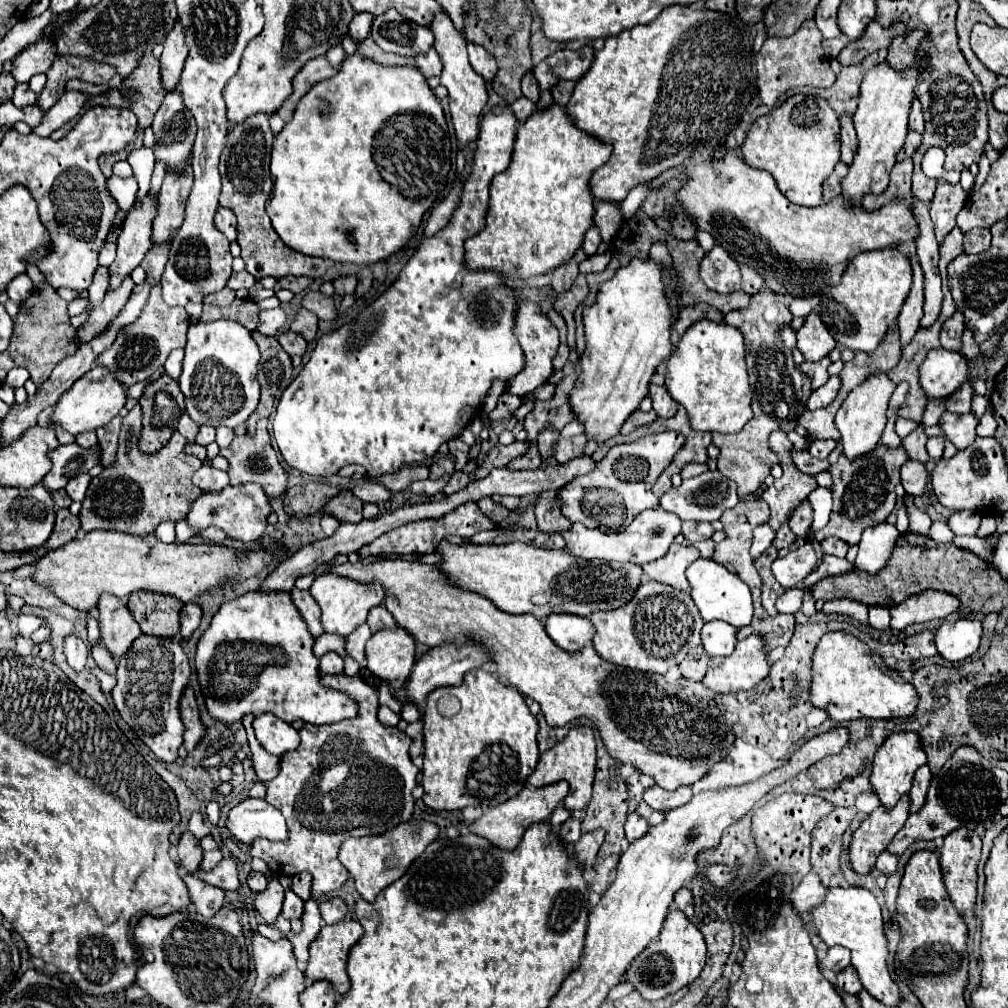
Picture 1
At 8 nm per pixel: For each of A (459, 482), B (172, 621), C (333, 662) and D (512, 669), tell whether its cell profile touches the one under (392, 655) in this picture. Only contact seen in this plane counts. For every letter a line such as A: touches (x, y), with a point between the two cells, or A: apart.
A: apart
B: apart
C: apart
D: touches (409, 633)

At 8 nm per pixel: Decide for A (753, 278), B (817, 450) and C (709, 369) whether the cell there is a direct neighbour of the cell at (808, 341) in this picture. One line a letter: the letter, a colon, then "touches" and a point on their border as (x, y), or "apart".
A: apart
B: apart
C: apart

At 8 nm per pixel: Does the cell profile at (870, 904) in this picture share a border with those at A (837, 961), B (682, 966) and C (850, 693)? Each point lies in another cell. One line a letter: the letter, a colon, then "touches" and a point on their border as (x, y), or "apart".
A: touches (843, 947)
B: apart
C: apart

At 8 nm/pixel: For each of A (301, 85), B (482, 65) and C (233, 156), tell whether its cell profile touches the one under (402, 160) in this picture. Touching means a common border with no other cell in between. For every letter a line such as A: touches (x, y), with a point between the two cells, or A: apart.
A: touches (319, 82)
B: apart
C: touches (282, 240)

